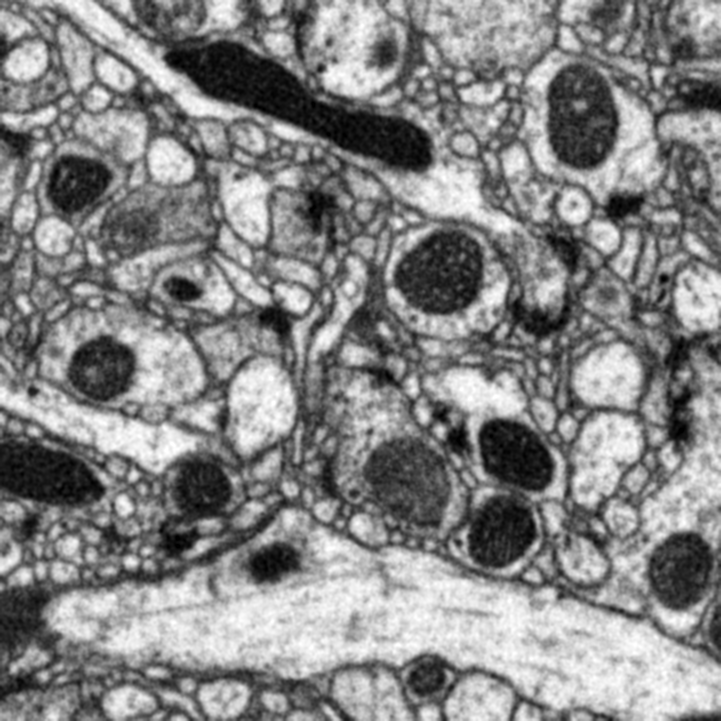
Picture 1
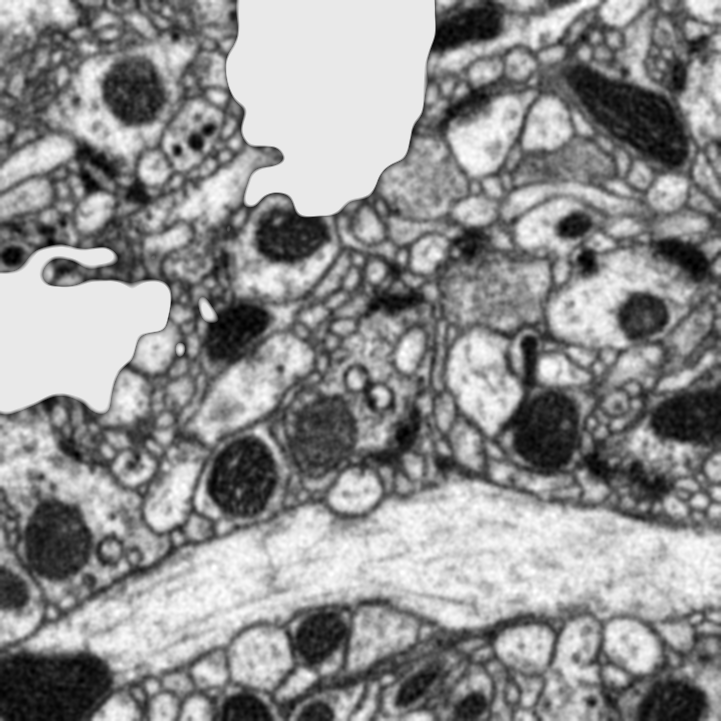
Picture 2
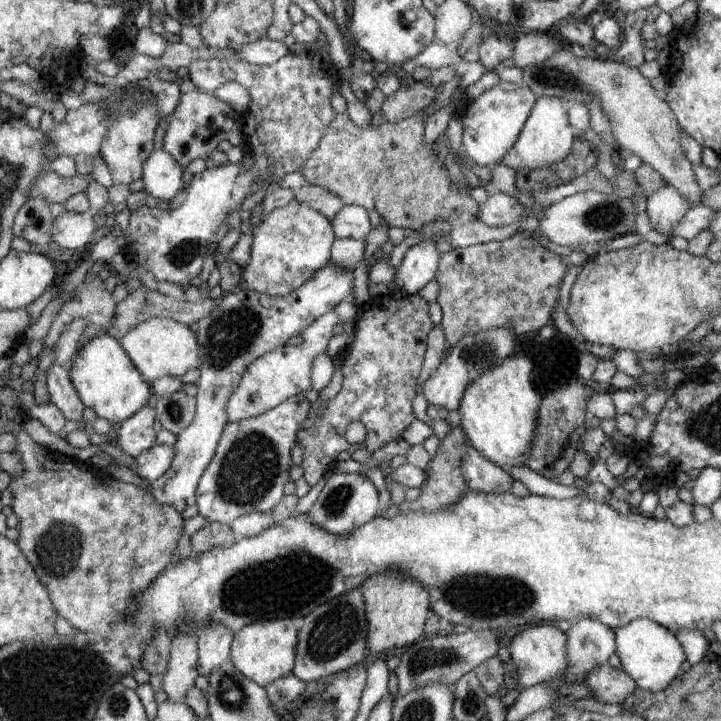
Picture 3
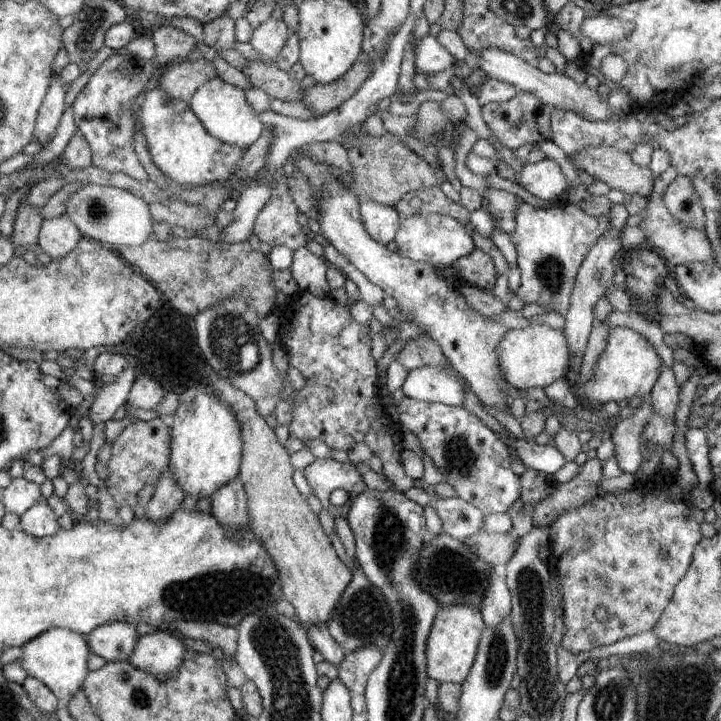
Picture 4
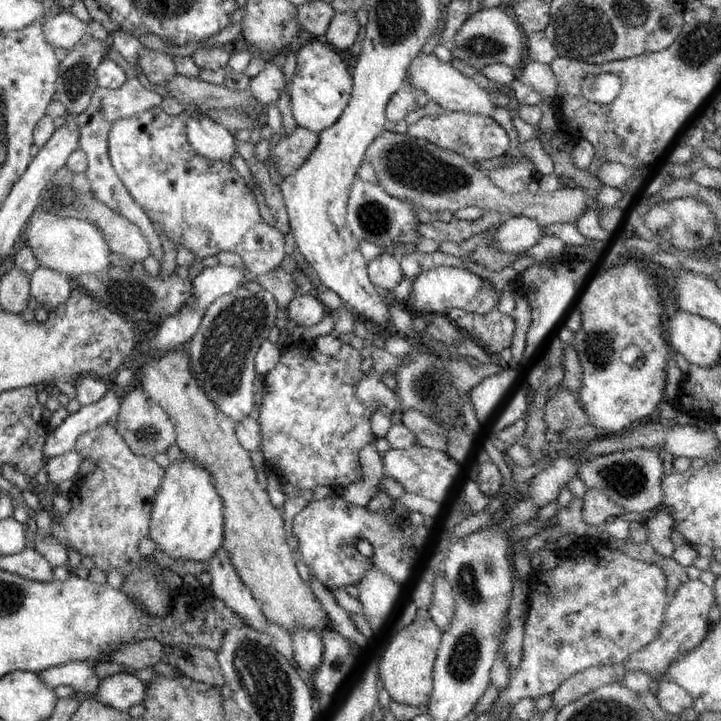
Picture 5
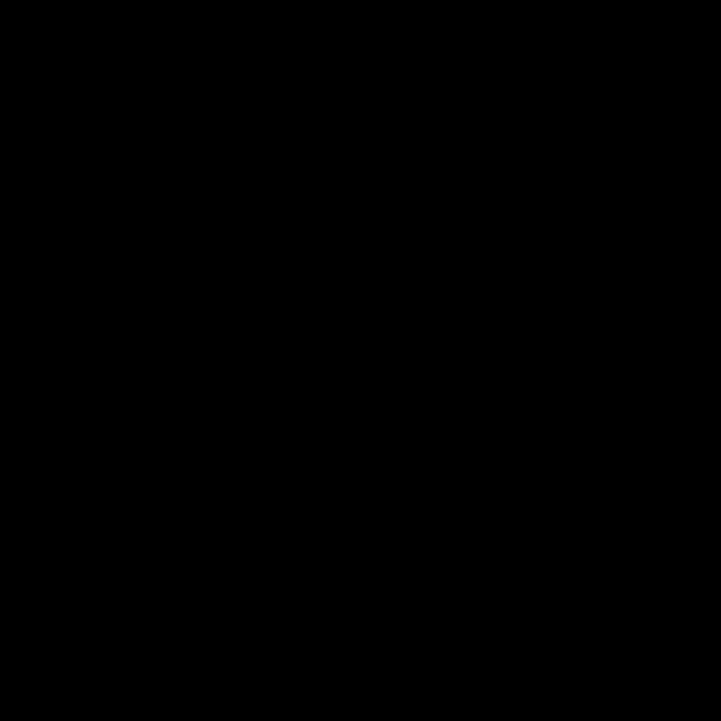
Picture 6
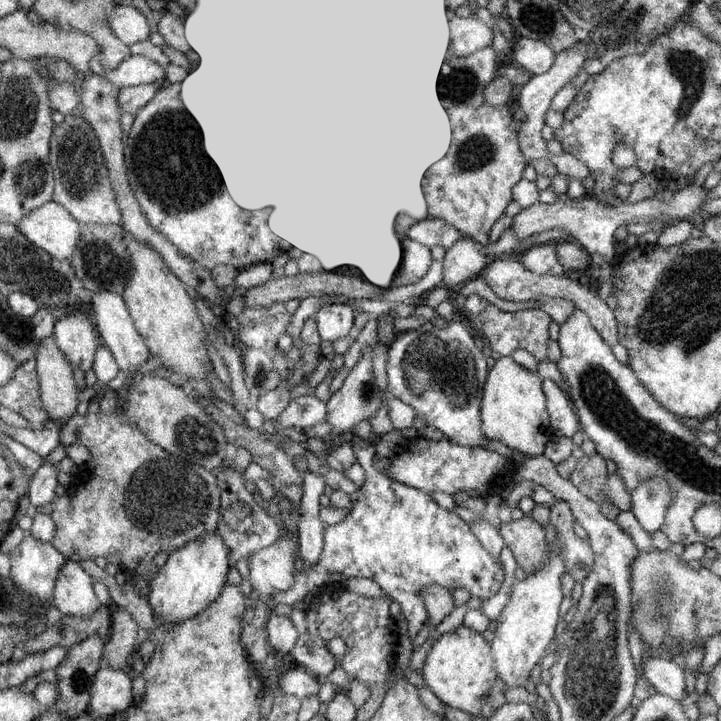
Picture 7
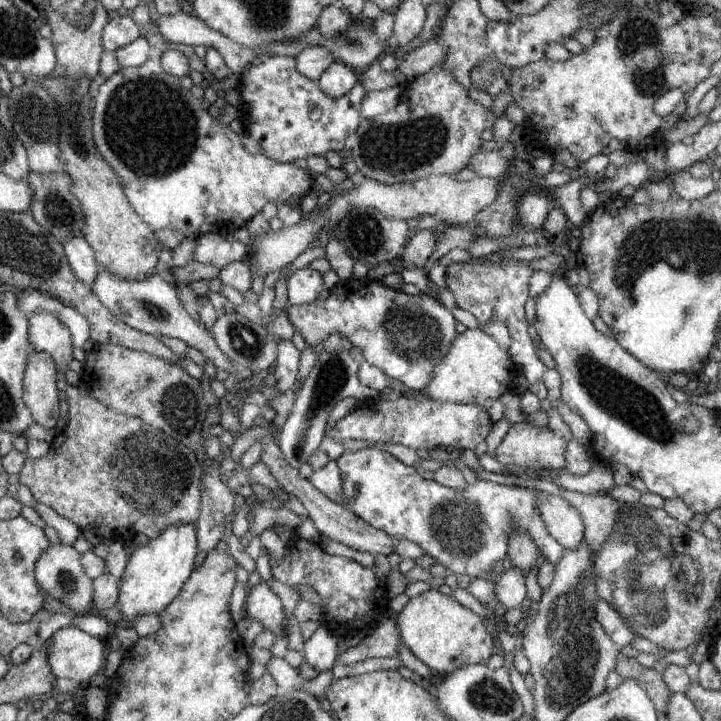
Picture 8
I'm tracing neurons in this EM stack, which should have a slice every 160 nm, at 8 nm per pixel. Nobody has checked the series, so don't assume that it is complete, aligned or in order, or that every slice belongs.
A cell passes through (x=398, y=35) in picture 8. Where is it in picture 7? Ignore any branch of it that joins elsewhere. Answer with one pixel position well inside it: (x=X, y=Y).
(x=463, y=36)

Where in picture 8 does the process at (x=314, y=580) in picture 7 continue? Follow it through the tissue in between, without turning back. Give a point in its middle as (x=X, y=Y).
(x=468, y=531)

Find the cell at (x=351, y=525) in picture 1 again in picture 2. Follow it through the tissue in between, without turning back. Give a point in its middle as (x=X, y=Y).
(x=355, y=490)

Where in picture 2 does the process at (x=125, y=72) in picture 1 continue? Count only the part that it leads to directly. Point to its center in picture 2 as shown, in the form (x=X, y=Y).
(x=622, y=7)

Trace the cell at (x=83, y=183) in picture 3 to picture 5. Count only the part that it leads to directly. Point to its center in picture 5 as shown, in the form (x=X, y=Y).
(x=412, y=170)

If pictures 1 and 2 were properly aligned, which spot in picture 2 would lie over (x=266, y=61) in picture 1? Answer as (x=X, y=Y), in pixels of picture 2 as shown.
(x=452, y=8)

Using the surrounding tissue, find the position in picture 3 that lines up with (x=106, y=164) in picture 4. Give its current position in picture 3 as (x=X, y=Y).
(x=614, y=164)

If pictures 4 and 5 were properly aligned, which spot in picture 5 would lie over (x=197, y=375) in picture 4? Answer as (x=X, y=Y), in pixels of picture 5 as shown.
(x=187, y=414)

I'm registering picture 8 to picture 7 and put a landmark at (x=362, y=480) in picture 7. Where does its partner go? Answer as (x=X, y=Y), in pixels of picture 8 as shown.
(x=342, y=443)

